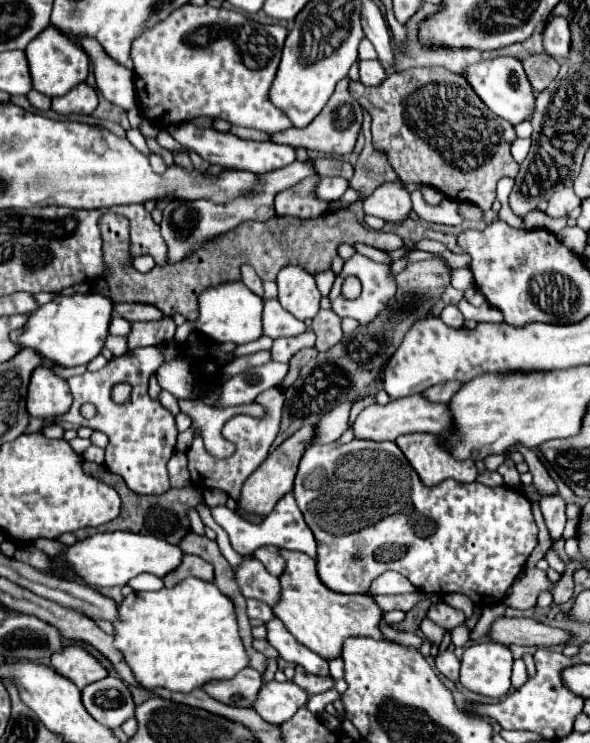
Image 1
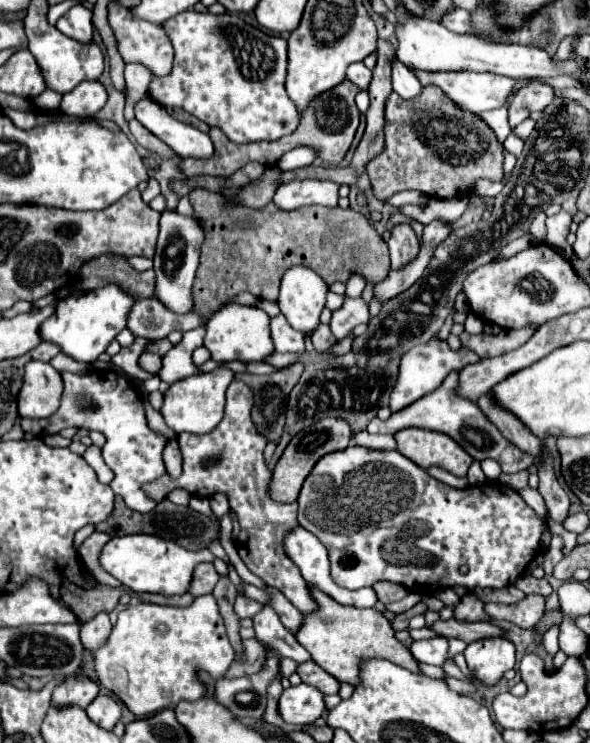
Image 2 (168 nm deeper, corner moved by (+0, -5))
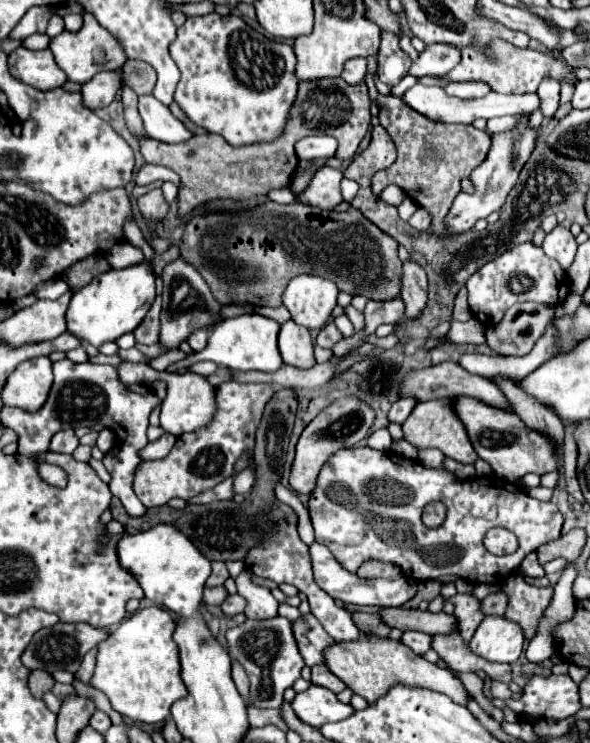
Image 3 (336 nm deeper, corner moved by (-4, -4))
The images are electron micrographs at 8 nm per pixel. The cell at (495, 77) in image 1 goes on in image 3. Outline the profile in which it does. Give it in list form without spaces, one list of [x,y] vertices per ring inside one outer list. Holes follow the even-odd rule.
[[[467,81],[467,83],[449,83],[445,87],[445,93],[459,99],[477,99],[477,97],[485,97],[485,93],[491,93],[491,89],[481,81]]]

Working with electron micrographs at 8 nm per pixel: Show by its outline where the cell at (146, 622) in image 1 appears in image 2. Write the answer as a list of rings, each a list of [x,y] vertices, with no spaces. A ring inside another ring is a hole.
[[[213,594],[197,596],[189,606],[155,606],[155,604],[135,604],[127,606],[119,612],[117,624],[113,626],[107,642],[95,652],[95,670],[105,688],[115,692],[127,708],[139,716],[145,718],[147,714],[155,714],[167,706],[173,706],[181,700],[195,702],[205,696],[207,684],[201,680],[199,672],[207,672],[215,682],[223,678],[233,664],[235,650],[229,644],[229,638],[225,634],[225,624],[219,614],[217,602]]]

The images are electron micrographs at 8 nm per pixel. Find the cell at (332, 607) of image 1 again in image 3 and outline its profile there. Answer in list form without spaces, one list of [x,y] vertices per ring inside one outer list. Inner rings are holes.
[[[369,635],[369,637],[361,637],[359,641],[331,645],[329,649],[325,649],[325,659],[329,671],[335,673],[353,693],[361,695],[369,703],[383,697],[393,685],[413,685],[413,687],[433,689],[437,693],[451,697],[453,701],[457,701],[457,705],[467,705],[471,699],[471,693],[451,671],[425,661],[421,655],[401,645],[401,641],[391,641],[387,637]]]

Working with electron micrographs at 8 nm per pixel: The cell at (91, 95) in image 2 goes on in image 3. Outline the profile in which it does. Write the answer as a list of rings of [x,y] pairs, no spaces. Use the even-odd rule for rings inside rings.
[[[103,71],[85,83],[81,93],[89,109],[99,109],[99,107],[109,105],[121,87],[123,87],[121,71]]]

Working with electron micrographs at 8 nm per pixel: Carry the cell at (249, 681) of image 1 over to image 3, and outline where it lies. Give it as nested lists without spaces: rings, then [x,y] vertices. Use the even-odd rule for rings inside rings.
[[[281,615],[265,621],[247,619],[245,623],[231,627],[227,631],[227,651],[231,653],[233,659],[243,659],[241,665],[251,681],[251,703],[263,709],[281,707],[285,689],[293,687],[293,683],[301,677],[301,669],[305,667],[305,661],[293,637],[291,621]]]

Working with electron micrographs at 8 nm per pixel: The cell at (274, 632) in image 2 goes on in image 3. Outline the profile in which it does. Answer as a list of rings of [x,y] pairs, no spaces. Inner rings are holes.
[[[243,569],[239,573],[239,577],[235,577],[237,583],[237,593],[241,597],[245,597],[247,605],[245,605],[245,615],[249,619],[271,619],[277,615],[277,599],[273,597],[271,589],[261,587],[257,583],[253,583],[253,573],[249,569]]]

